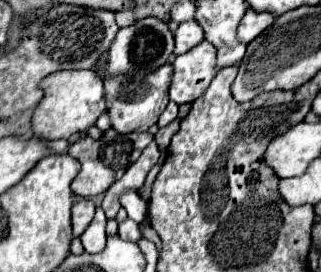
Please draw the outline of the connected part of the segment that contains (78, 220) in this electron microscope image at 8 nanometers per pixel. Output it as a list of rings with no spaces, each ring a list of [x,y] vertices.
[[[86,198],[78,200],[72,206],[72,230],[74,230],[74,236],[80,236],[88,228],[88,224],[94,218],[94,210],[96,210],[94,202],[86,200]]]

